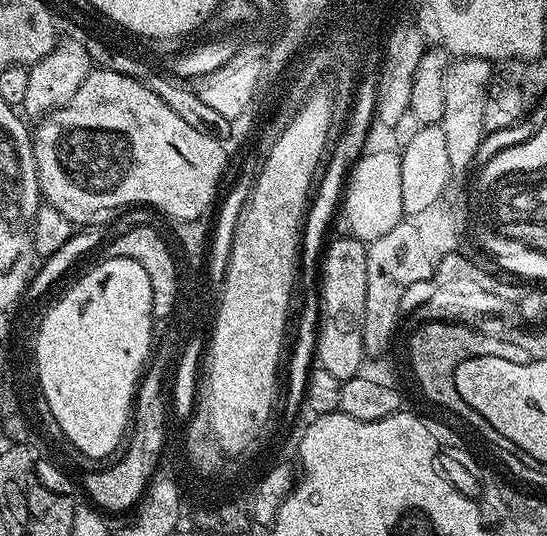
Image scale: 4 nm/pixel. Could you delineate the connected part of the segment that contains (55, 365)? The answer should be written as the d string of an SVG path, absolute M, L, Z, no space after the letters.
M108 257L85 277L78 278L60 301L53 300L35 330L37 379L50 411L80 457L101 457L114 451L122 435L129 432L138 382L153 349L152 315L152 292L146 270L134 259Z

